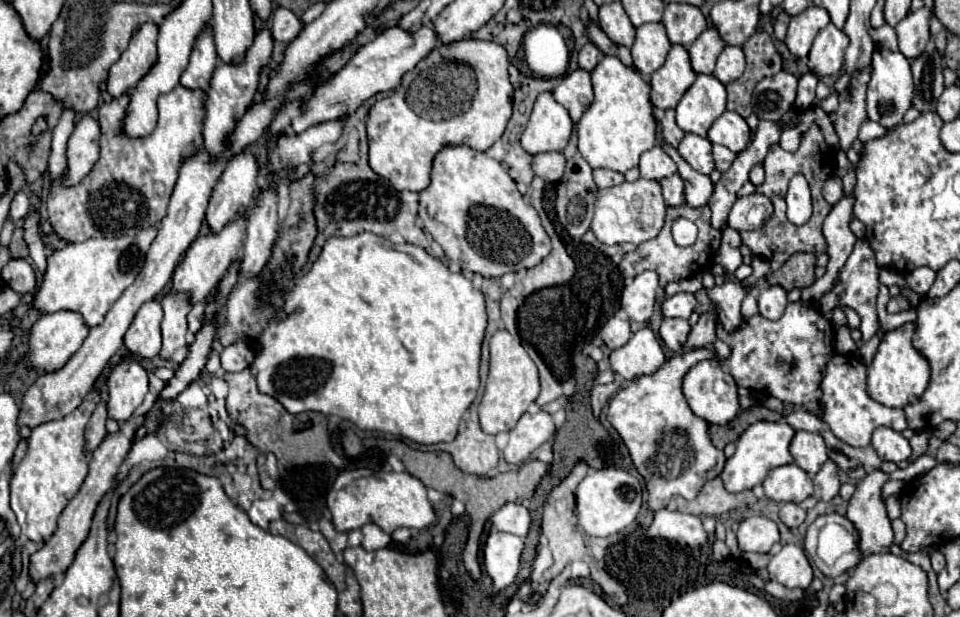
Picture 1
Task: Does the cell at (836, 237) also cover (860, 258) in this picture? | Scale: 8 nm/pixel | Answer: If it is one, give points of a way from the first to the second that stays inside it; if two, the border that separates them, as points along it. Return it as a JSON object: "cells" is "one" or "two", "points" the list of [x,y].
{"cells":"two","points":[[818,302],[834,285],[839,271],[844,267],[844,264],[849,260],[850,254],[854,251],[857,240]]}

